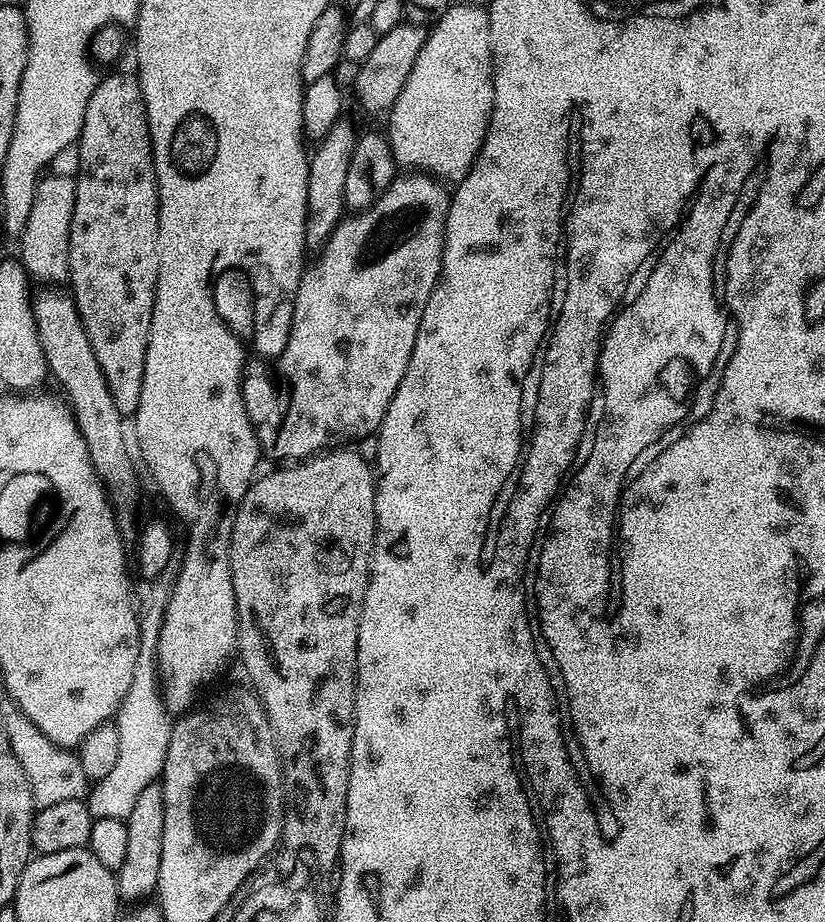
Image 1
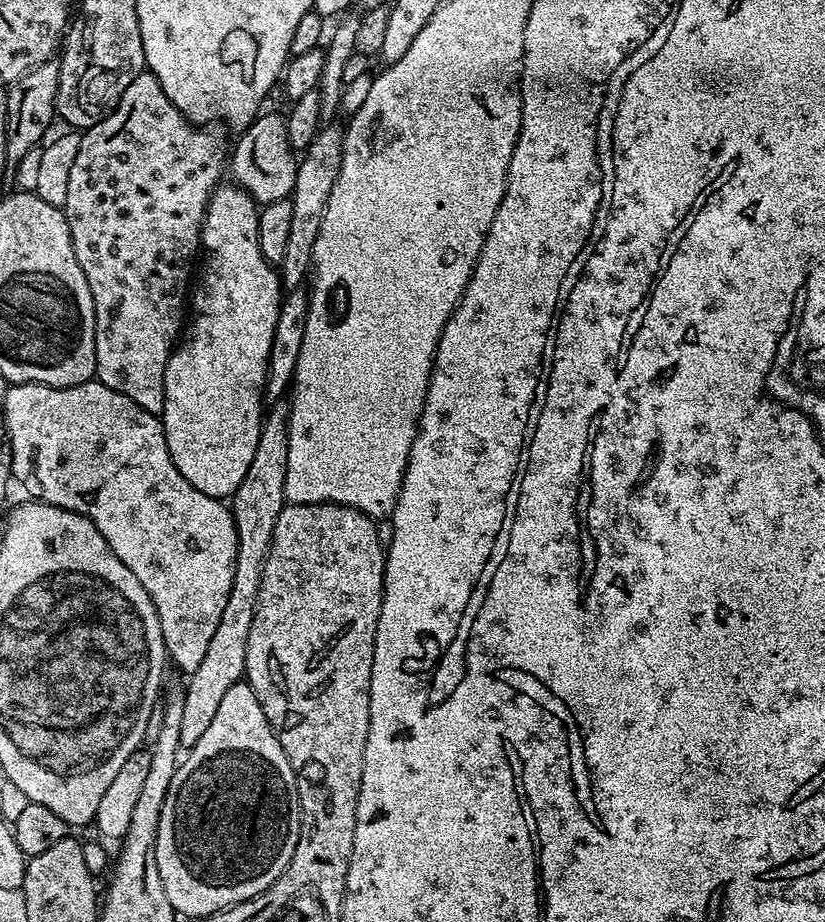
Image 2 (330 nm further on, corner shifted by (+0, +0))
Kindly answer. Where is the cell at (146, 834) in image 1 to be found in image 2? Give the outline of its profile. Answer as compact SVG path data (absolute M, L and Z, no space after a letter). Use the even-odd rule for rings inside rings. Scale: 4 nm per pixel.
M276 402L267 409L260 426L258 438L258 450L254 450L254 458L246 469L246 478L242 478L238 490L230 497L230 507L234 526L238 534L238 550L236 551L236 565L234 566L234 582L230 586L230 598L226 598L226 610L222 610L222 619L218 621L218 630L214 630L214 638L210 638L210 646L198 665L188 677L184 686L186 690L186 703L182 710L182 738L181 749L187 750L202 738L202 734L210 727L210 722L218 711L226 690L230 686L241 683L246 666L246 638L250 638L250 622L254 620L256 613L256 599L260 589L260 578L264 569L264 558L272 544L274 522L278 522L278 514L282 514L285 506L284 487L286 486L286 454L288 453L288 409L289 405L284 402Z

